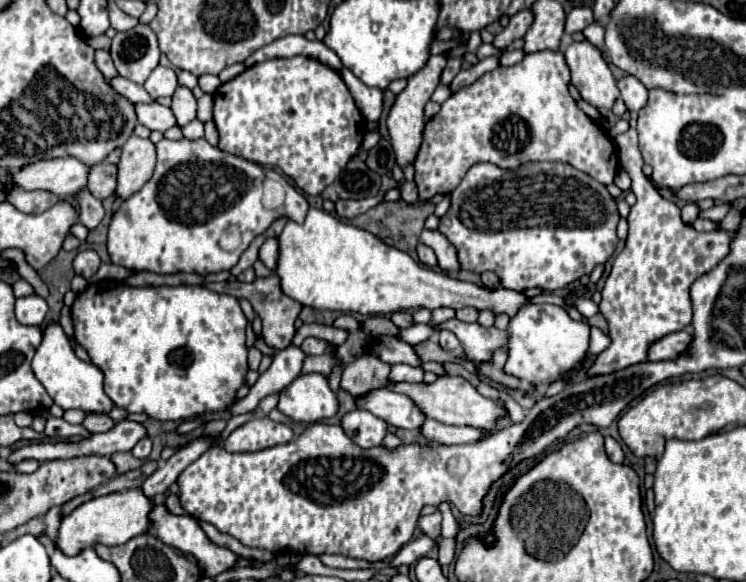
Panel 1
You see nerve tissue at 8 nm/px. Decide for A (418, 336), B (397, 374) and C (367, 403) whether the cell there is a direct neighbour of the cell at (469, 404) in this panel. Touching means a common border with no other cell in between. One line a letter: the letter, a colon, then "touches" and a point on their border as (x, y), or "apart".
A: apart
B: touches (404, 381)
C: touches (408, 397)

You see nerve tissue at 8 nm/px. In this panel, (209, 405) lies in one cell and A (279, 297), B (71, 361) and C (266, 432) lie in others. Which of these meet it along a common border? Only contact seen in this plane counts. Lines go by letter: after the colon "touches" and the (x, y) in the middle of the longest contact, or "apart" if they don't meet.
A: touches (220, 293)
B: touches (102, 383)
C: apart

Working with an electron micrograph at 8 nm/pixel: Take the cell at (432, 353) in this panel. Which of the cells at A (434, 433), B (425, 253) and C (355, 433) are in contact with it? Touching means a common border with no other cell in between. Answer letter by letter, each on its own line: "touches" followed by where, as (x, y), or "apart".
A: apart
B: apart
C: apart

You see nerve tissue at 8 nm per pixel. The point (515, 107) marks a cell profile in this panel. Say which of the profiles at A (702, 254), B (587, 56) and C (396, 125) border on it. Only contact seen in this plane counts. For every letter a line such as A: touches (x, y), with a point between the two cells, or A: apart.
A: touches (616, 153)
B: touches (567, 64)
C: touches (421, 142)

